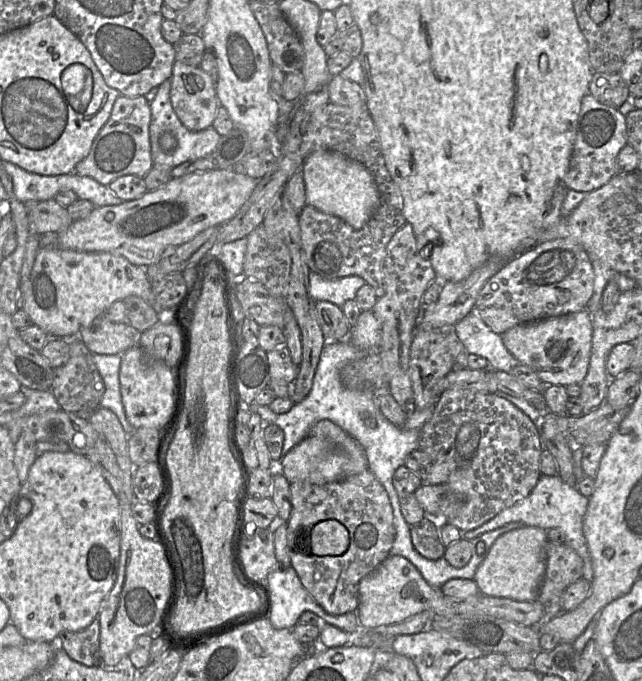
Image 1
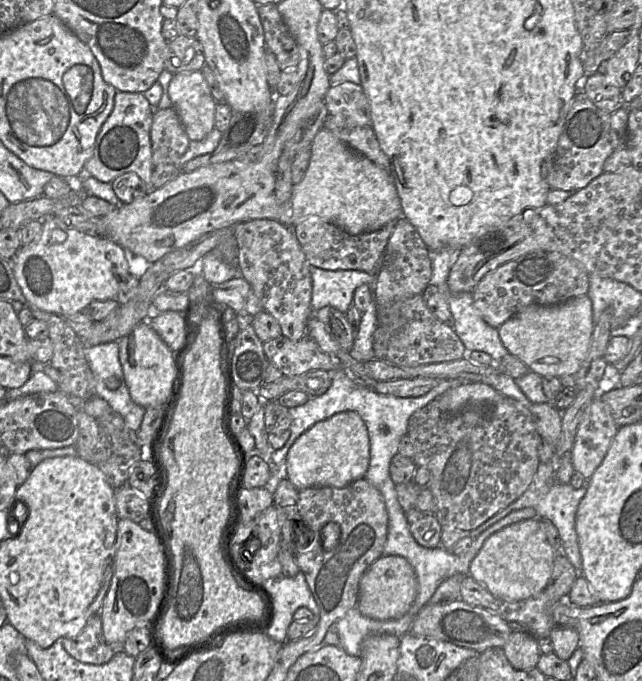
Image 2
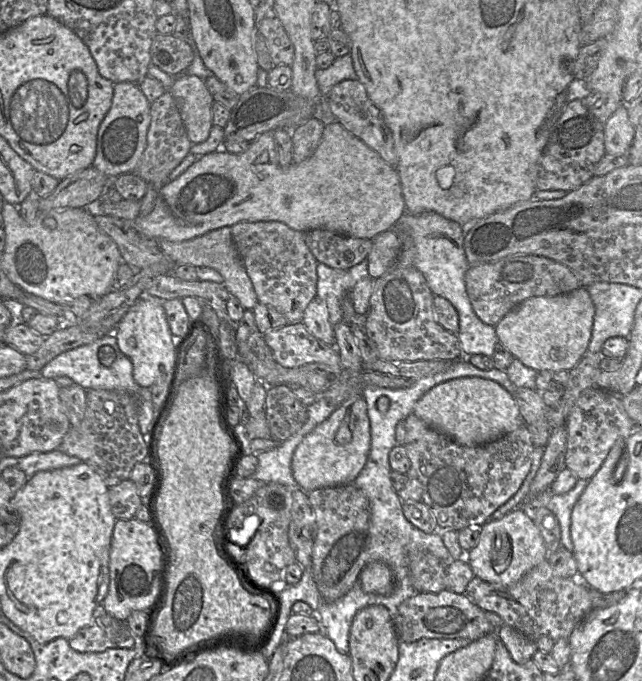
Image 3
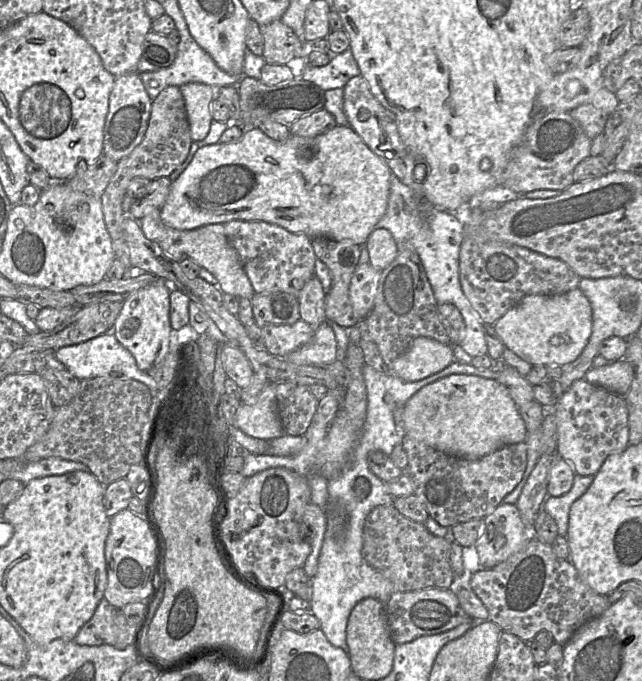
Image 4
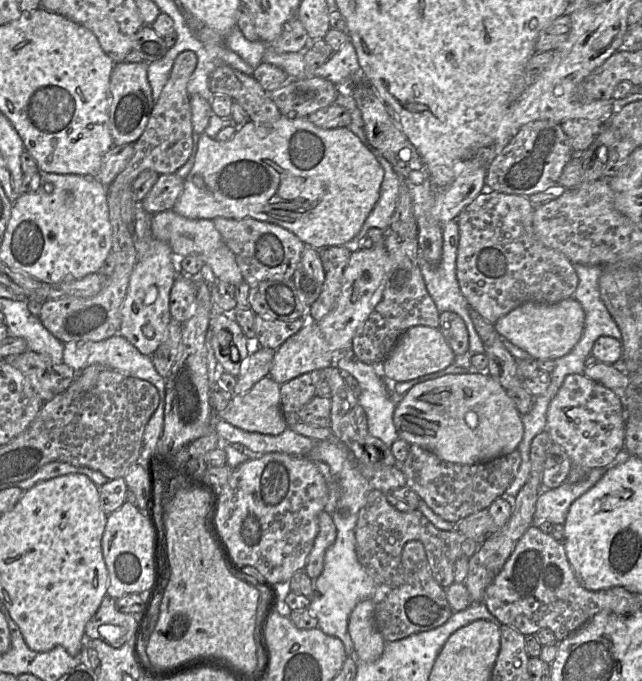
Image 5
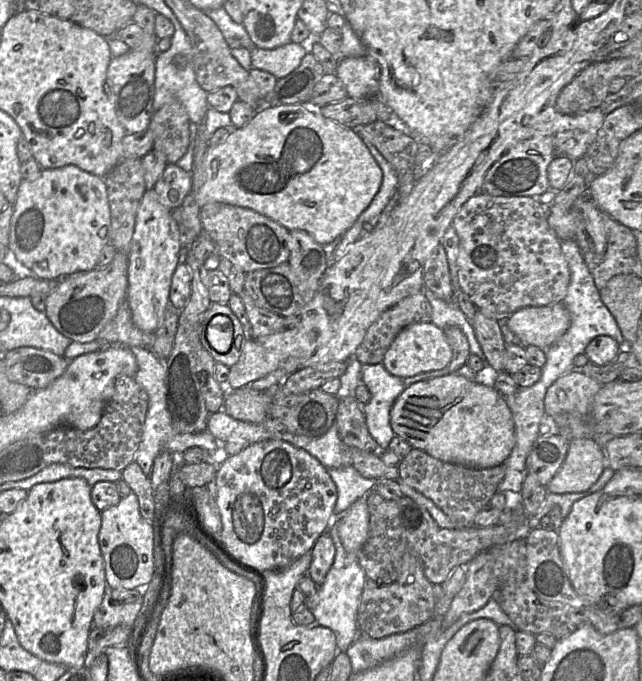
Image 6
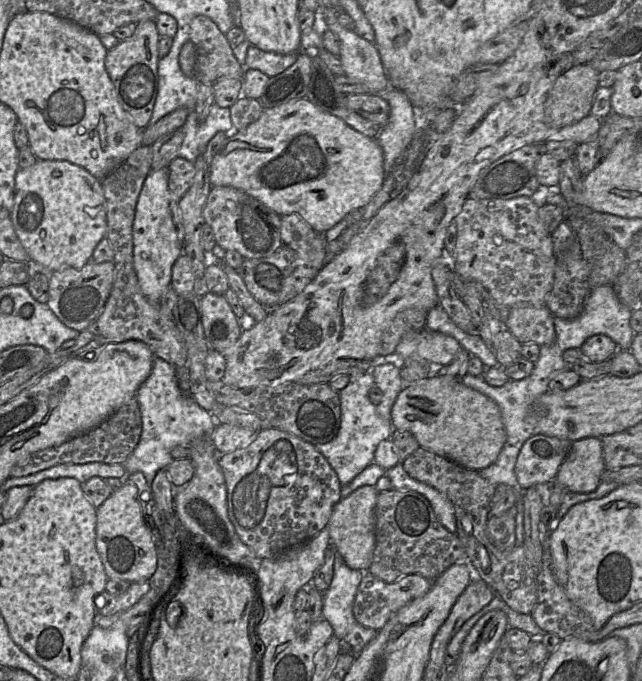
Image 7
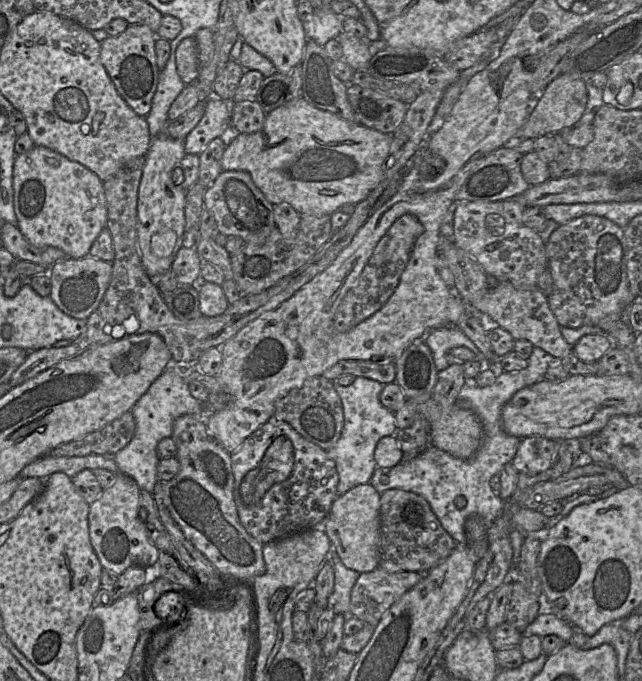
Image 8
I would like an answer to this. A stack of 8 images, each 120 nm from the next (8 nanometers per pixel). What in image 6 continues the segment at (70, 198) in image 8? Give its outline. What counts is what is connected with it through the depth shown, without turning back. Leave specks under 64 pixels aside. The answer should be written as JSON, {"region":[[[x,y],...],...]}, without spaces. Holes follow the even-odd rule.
{"region":[[[74,165],[41,169],[33,180],[22,180],[10,220],[9,261],[42,280],[58,280],[75,272],[97,268],[103,248],[110,243],[110,207],[104,178]]]}

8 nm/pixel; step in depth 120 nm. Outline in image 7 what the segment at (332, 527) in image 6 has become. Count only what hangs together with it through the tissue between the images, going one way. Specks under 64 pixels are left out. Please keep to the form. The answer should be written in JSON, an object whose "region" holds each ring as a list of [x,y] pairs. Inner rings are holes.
{"region":[[[332,546],[329,548],[334,553],[334,571],[331,584],[323,593],[322,618],[330,623],[334,636],[344,641],[356,622],[353,604],[364,572],[349,568],[337,549]]]}

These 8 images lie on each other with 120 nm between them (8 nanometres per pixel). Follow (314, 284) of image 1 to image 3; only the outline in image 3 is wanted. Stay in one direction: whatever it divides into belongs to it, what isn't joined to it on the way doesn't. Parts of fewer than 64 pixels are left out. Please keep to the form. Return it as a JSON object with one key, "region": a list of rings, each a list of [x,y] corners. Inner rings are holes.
{"region":[[[363,260],[349,269],[335,269],[317,262],[316,296],[325,304],[332,326],[344,321],[341,309],[342,299],[362,279],[369,277],[368,261]]]}

